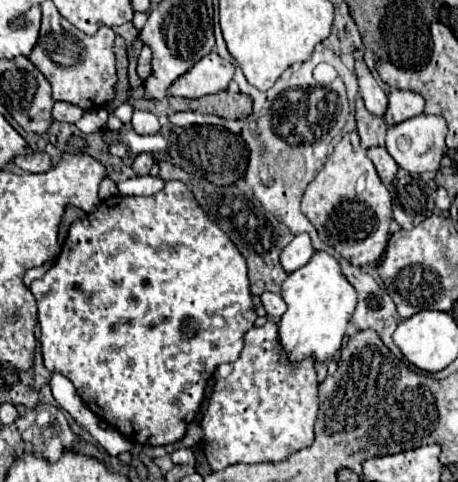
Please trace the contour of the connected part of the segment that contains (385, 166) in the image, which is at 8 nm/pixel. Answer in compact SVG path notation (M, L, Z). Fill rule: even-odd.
M370 148L370 150L368 150L368 158L374 162L380 180L382 180L386 186L390 186L392 180L394 180L394 176L396 176L398 164L396 164L394 158L388 154L388 150L386 150L386 148Z

